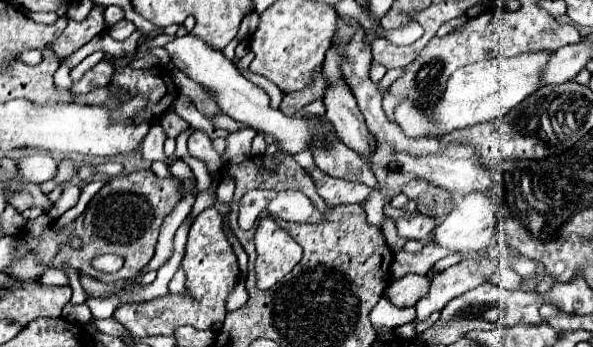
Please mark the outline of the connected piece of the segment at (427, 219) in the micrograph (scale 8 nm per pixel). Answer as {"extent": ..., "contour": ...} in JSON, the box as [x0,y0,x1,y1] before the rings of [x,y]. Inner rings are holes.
{"extent":[397,214,435,240],"contour":[[[413,214],[397,220],[399,236],[407,240],[425,240],[433,228],[435,228],[435,218],[425,214]]]}

